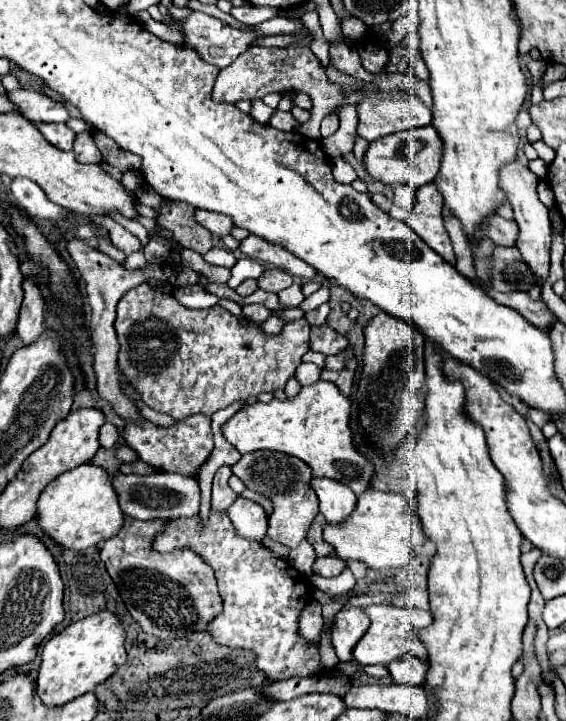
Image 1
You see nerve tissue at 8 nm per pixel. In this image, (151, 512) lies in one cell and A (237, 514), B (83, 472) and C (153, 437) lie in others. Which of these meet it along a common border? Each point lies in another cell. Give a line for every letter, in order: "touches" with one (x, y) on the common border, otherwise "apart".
A: apart
B: touches (116, 495)
C: touches (177, 473)

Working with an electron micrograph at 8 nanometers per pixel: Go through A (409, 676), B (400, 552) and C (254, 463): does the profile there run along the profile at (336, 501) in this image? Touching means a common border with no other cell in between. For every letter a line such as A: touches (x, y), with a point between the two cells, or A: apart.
A: apart
B: touches (347, 517)
C: touches (315, 494)

